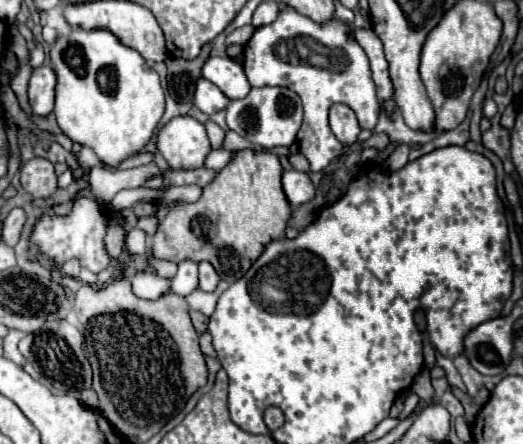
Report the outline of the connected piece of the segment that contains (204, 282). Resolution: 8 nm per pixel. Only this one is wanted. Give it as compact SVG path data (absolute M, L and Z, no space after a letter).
M201 261L199 263L199 289L215 291L217 283L219 283L219 275L215 273L213 265L207 263L207 261Z

